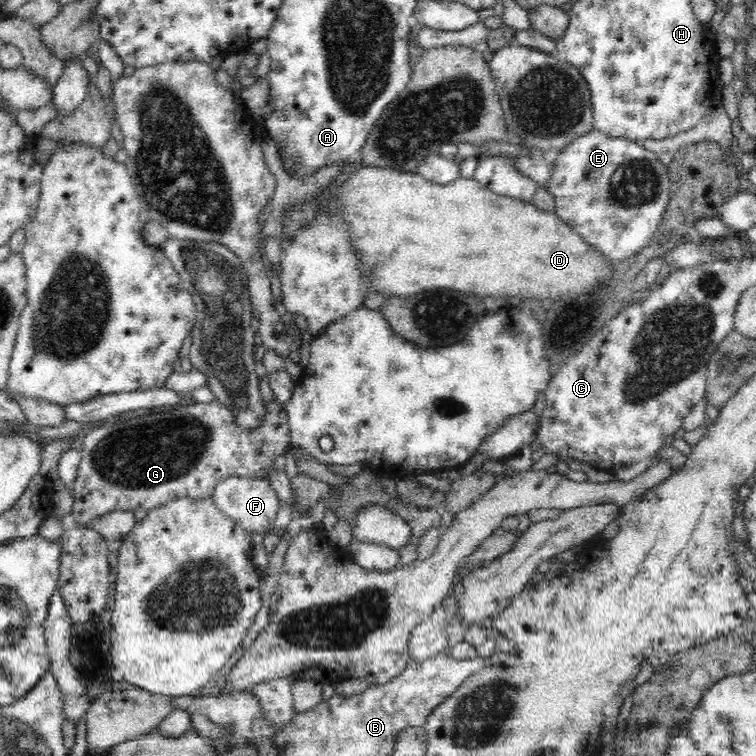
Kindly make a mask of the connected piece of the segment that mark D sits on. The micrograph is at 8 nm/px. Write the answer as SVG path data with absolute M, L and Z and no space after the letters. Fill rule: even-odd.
M362 165L362 168L356 170L356 174L350 174L342 184L335 184L333 181L328 187L322 187L315 192L316 196L312 196L310 200L296 204L296 206L288 206L284 210L284 216L281 219L281 234L276 236L279 245L284 251L284 246L290 244L296 236L300 236L302 230L306 230L308 226L312 226L321 215L325 213L334 213L338 215L338 219L345 222L345 232L348 232L348 240L354 248L354 252L358 254L358 268L360 275L364 279L364 285L370 293L385 294L386 296L408 298L420 290L428 290L428 288L454 288L458 292L474 292L474 294L482 294L482 296L506 296L506 294L514 294L518 296L522 292L522 296L526 298L534 298L538 296L542 298L560 298L560 296L568 296L568 294L580 294L584 290L590 290L592 286L596 286L596 282L604 282L610 276L612 270L612 262L608 262L605 258L593 252L587 244L568 228L553 213L546 213L534 207L530 202L524 203L518 200L496 194L486 187L482 187L474 178L458 178L455 182L448 185L440 185L429 182L427 179L416 175L413 172L403 172L402 170L394 170L390 168L378 168L376 166Z

